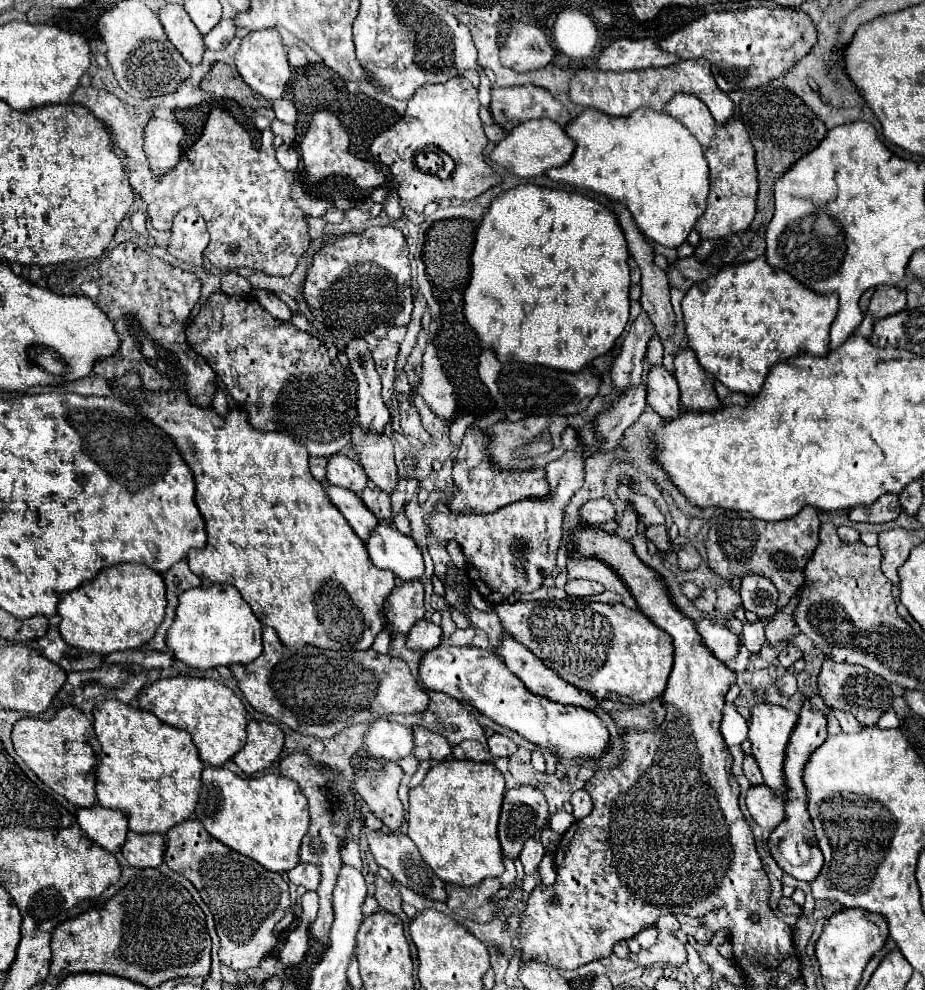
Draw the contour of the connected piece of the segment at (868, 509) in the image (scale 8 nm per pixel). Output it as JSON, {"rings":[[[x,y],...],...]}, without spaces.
{"rings":[[[885,494],[877,502],[869,506],[855,506],[849,512],[849,518],[853,522],[871,522],[871,524],[881,524],[881,522],[891,522],[899,516],[901,506],[897,494]]]}

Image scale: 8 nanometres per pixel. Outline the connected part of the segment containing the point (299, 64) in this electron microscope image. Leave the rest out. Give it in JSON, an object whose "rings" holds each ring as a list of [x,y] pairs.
{"rings":[[[297,46],[288,48],[287,57],[292,68],[303,68],[308,64],[304,52]]]}

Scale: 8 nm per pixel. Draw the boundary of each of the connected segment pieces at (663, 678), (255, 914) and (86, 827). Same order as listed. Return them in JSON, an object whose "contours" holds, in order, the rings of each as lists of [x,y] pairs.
{"contours":[[[[567,596],[563,600],[531,600],[515,604],[501,602],[495,606],[495,612],[499,614],[505,632],[509,632],[513,640],[529,648],[563,680],[597,696],[599,700],[631,700],[635,704],[643,704],[659,698],[667,686],[673,666],[673,640],[639,610],[631,610],[623,604],[601,604]]],[[[189,818],[165,834],[165,862],[199,890],[213,912],[223,964],[233,970],[255,968],[275,948],[275,926],[291,910],[289,888],[281,874],[263,868],[255,860],[211,838],[197,818]]],[[[95,804],[91,808],[79,808],[77,822],[91,840],[95,840],[111,854],[117,854],[123,848],[125,836],[129,830],[127,818],[123,816],[123,812],[105,810],[103,806]]]]}

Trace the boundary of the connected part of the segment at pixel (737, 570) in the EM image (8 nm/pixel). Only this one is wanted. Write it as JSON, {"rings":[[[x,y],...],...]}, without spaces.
{"rings":[[[805,506],[795,518],[781,522],[761,522],[743,518],[739,512],[717,510],[707,536],[707,562],[723,578],[761,574],[779,590],[779,608],[783,608],[805,582],[803,570],[819,544],[819,516],[813,506]]]}

